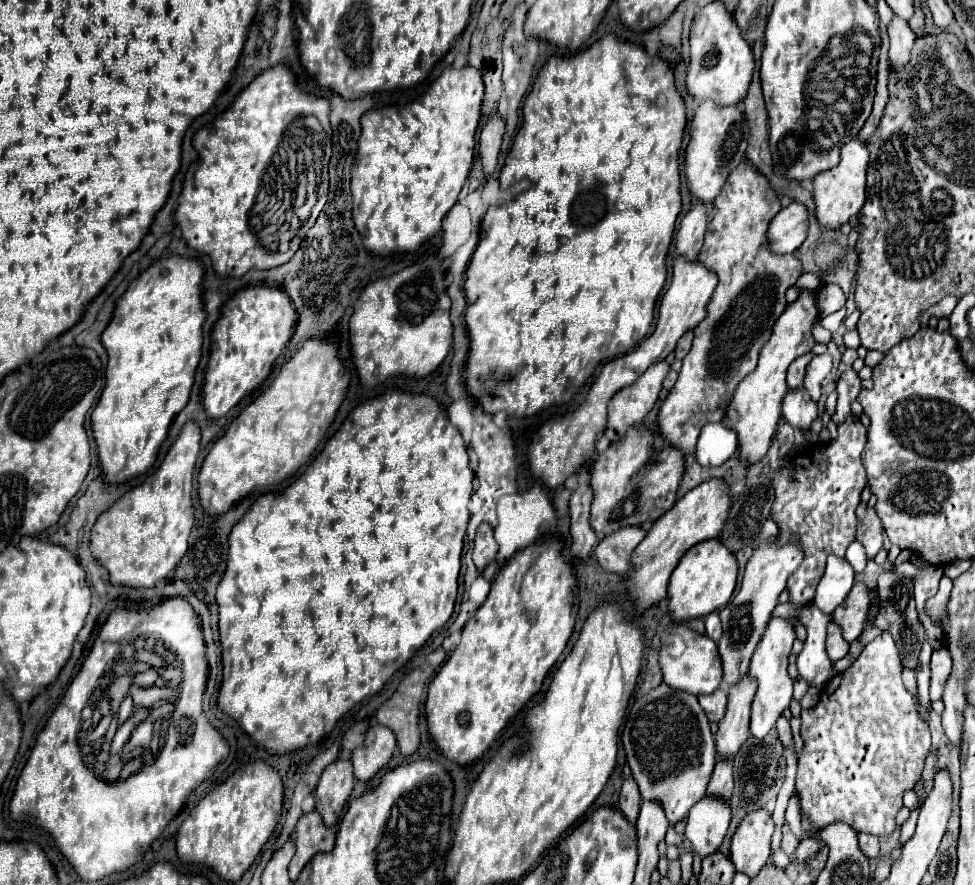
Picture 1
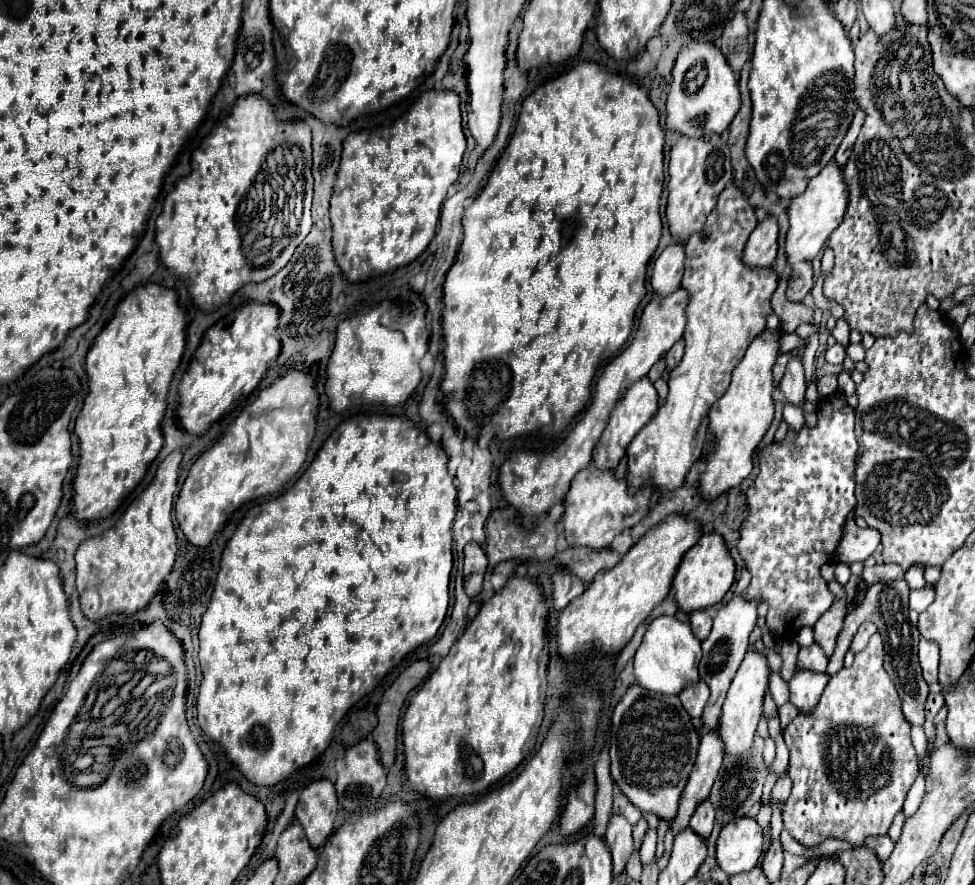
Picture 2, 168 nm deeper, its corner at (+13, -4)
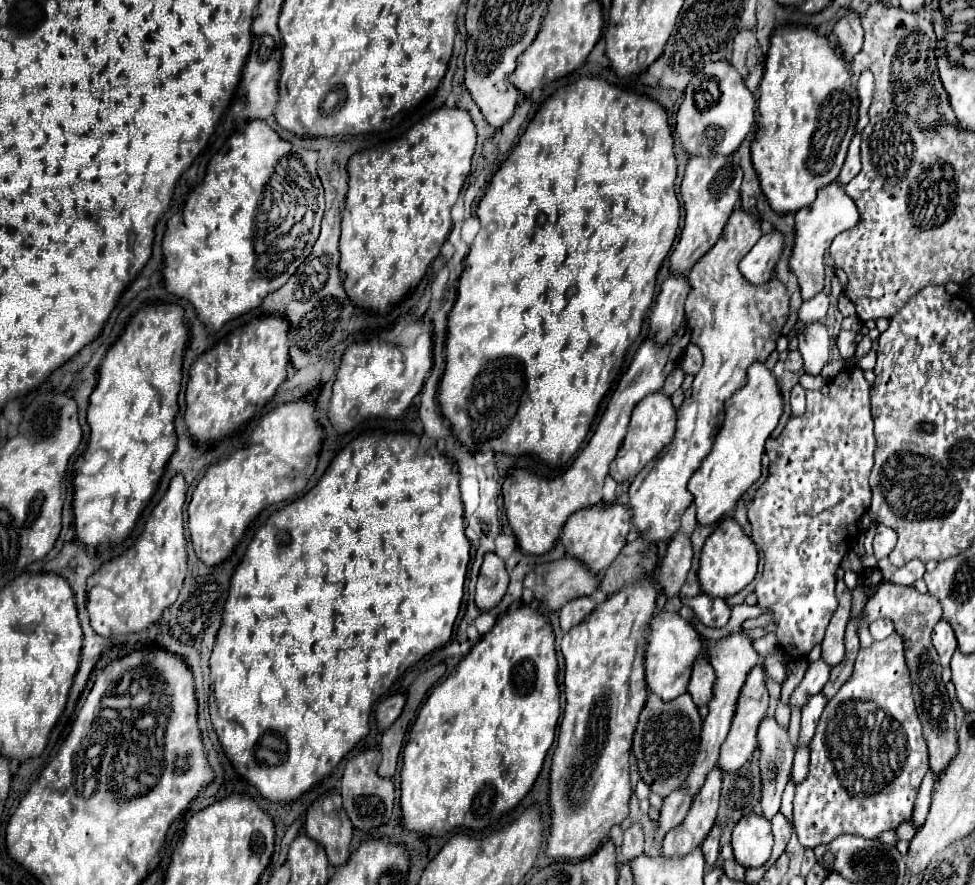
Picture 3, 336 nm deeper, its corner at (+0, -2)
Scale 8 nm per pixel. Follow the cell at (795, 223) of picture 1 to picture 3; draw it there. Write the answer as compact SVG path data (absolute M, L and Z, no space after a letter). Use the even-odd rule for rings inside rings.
M779 232L765 234L739 262L739 270L743 276L747 276L747 282L753 282L755 286L765 284L769 282L781 252L783 252L783 236Z

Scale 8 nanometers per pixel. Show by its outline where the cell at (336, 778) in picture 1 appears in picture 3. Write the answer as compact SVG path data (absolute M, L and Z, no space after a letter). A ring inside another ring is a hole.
M327 794L315 800L307 810L305 832L311 840L319 842L331 866L341 866L347 862L353 826L341 806L339 794Z

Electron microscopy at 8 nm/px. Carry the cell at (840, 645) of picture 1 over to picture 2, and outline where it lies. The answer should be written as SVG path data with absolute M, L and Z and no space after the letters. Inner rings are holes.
M812 644L812 646L806 646L806 648L800 648L800 654L798 654L798 668L808 668L808 670L814 670L814 672L824 672L828 666L828 658L826 654L822 652L820 644Z

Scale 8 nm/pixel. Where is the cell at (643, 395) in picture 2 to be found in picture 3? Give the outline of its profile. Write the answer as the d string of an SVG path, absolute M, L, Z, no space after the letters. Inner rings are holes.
M653 392L647 394L633 410L631 414L631 422L629 422L629 432L617 452L617 458L611 462L611 470L609 476L615 482L625 482L625 480L633 480L661 450L663 446L671 444L671 438L675 436L675 422L677 422L677 412L669 400L669 396L665 396L663 392Z

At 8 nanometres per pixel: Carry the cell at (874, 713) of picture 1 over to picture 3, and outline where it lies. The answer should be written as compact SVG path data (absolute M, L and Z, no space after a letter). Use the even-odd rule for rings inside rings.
M893 632L889 638L885 638L881 642L875 640L871 644L871 648L861 648L859 650L853 674L849 676L847 684L843 684L841 690L827 702L827 710L823 710L823 718L819 720L815 738L811 742L809 776L807 776L805 782L801 782L797 786L795 800L793 800L793 806L795 806L795 810L793 810L793 816L795 816L793 828L795 828L795 834L799 836L799 842L805 848L815 848L815 846L827 844L827 842L831 842L831 840L835 840L837 836L843 836L843 834L875 838L883 830L895 830L905 820L911 820L913 804L915 804L915 798L917 798L917 790L919 790L921 780L923 780L927 770L929 770L929 752L927 752L927 742L925 742L923 732L921 732L921 722L919 722L919 716L917 716L917 710L915 710L913 694L911 694L911 676L909 676L909 670L907 670L907 664L905 664L905 646L903 646L903 638L899 638L899 634Z

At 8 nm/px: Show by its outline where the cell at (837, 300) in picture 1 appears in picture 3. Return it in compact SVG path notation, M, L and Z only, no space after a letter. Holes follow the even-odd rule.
M831 182L827 188L819 190L817 200L811 206L801 208L795 214L795 246L793 246L793 252L791 252L791 258L789 258L789 268L799 280L803 300L809 300L817 292L823 290L825 252L839 232L853 228L857 224L857 218L859 218L859 212L857 212L855 202L851 202L851 198L845 194L845 190L837 182Z

